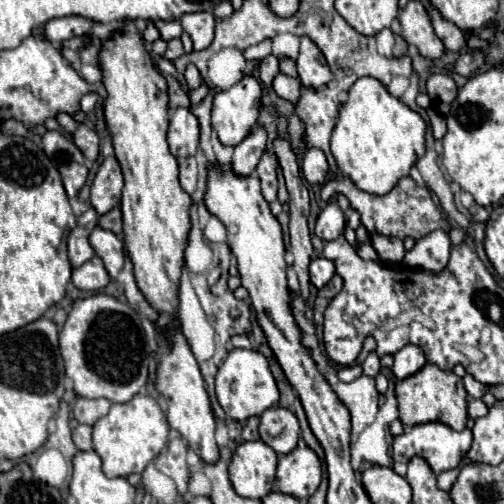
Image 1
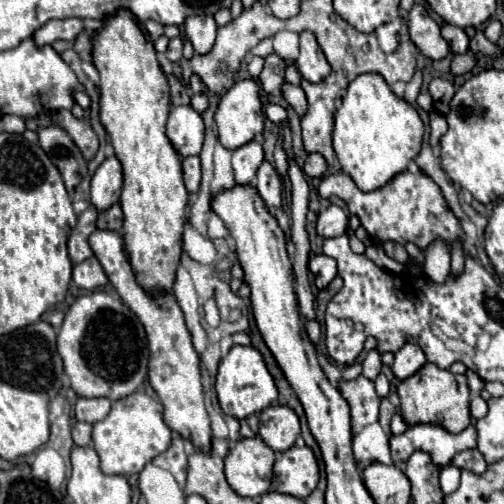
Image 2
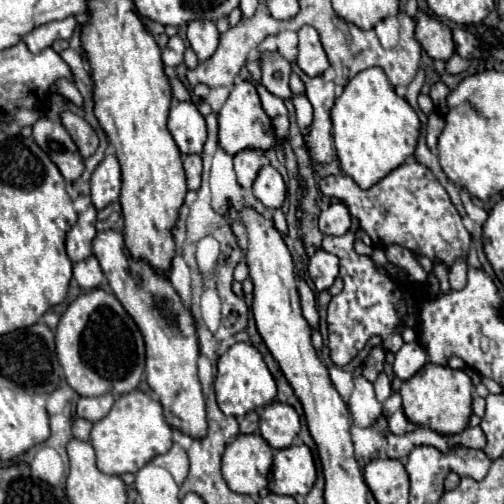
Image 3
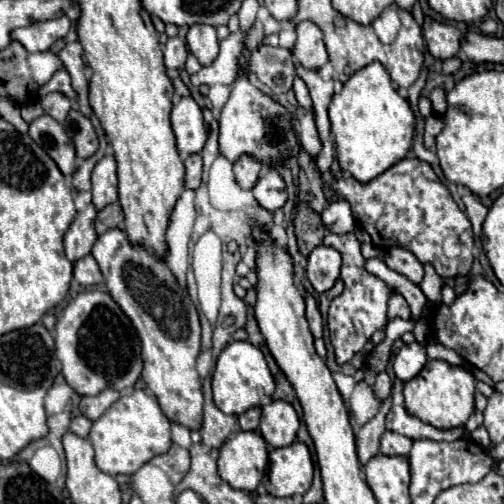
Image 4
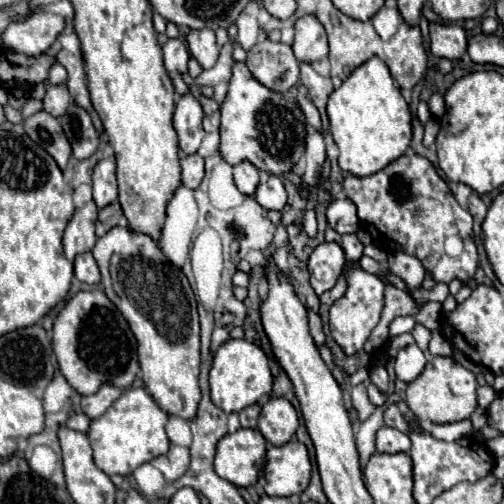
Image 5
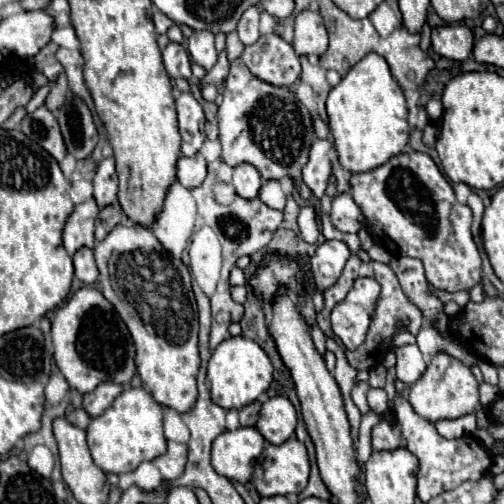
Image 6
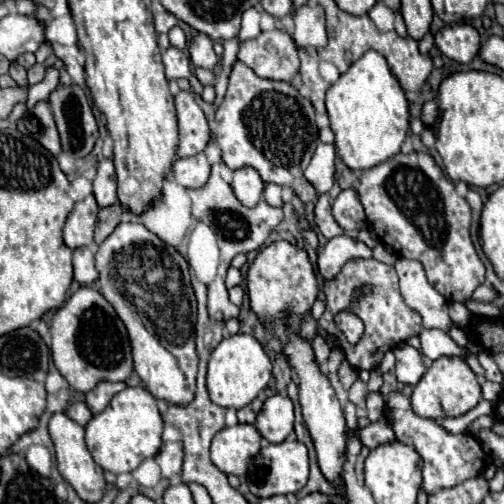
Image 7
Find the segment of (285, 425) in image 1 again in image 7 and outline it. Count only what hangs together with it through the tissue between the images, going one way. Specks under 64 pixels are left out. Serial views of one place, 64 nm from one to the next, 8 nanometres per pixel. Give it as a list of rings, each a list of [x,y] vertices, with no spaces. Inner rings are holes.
[[[274,394],[270,396],[256,420],[258,432],[272,444],[286,440],[286,436],[294,430],[294,406],[288,396]]]

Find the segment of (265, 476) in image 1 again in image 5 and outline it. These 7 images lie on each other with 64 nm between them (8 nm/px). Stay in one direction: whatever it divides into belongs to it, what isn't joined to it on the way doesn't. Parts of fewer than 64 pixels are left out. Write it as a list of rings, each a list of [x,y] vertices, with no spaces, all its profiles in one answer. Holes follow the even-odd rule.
[[[240,428],[234,434],[226,434],[218,442],[216,474],[238,488],[248,488],[258,480],[264,466],[264,452],[266,440],[258,430]]]

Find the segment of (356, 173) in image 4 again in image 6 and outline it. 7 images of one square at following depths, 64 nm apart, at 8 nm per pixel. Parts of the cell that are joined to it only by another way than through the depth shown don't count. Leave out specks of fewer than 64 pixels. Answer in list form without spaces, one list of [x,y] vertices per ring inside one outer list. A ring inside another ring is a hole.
[[[368,54],[364,60],[360,60],[340,80],[340,84],[330,90],[328,100],[326,100],[326,110],[328,110],[328,118],[330,118],[328,126],[330,126],[332,136],[334,136],[338,160],[340,160],[340,166],[344,170],[350,170],[350,172],[370,172],[372,168],[378,168],[380,164],[388,162],[392,156],[398,156],[404,150],[406,142],[408,142],[410,126],[408,126],[406,100],[404,100],[404,94],[402,94],[400,86],[396,84],[394,76],[390,74],[390,68],[388,68],[386,60],[382,56]]]

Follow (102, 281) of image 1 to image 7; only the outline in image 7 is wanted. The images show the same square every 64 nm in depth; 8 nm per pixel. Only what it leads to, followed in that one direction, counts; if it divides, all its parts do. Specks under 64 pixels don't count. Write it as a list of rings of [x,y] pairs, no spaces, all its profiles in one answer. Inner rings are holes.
[[[76,248],[74,250],[74,278],[86,286],[98,280],[98,270],[94,266],[94,250],[92,248]]]

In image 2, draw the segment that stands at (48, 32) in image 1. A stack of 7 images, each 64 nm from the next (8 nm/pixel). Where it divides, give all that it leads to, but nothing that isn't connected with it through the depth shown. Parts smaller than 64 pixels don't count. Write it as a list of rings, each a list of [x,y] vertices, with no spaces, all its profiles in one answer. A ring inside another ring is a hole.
[[[80,18],[50,20],[48,24],[44,24],[34,32],[34,42],[36,46],[46,46],[46,44],[52,44],[54,40],[74,40],[82,28],[84,24]]]

